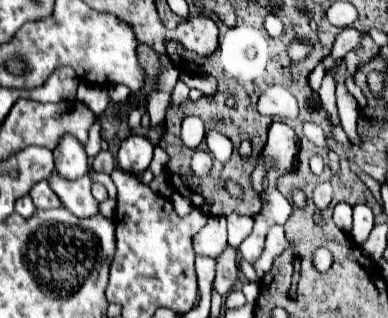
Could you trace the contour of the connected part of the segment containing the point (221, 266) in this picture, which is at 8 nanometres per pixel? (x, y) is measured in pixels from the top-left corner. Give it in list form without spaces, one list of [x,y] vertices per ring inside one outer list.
[[[228,246],[216,264],[216,280],[214,280],[216,292],[224,298],[232,290],[236,278],[238,278],[238,256],[236,250]]]

